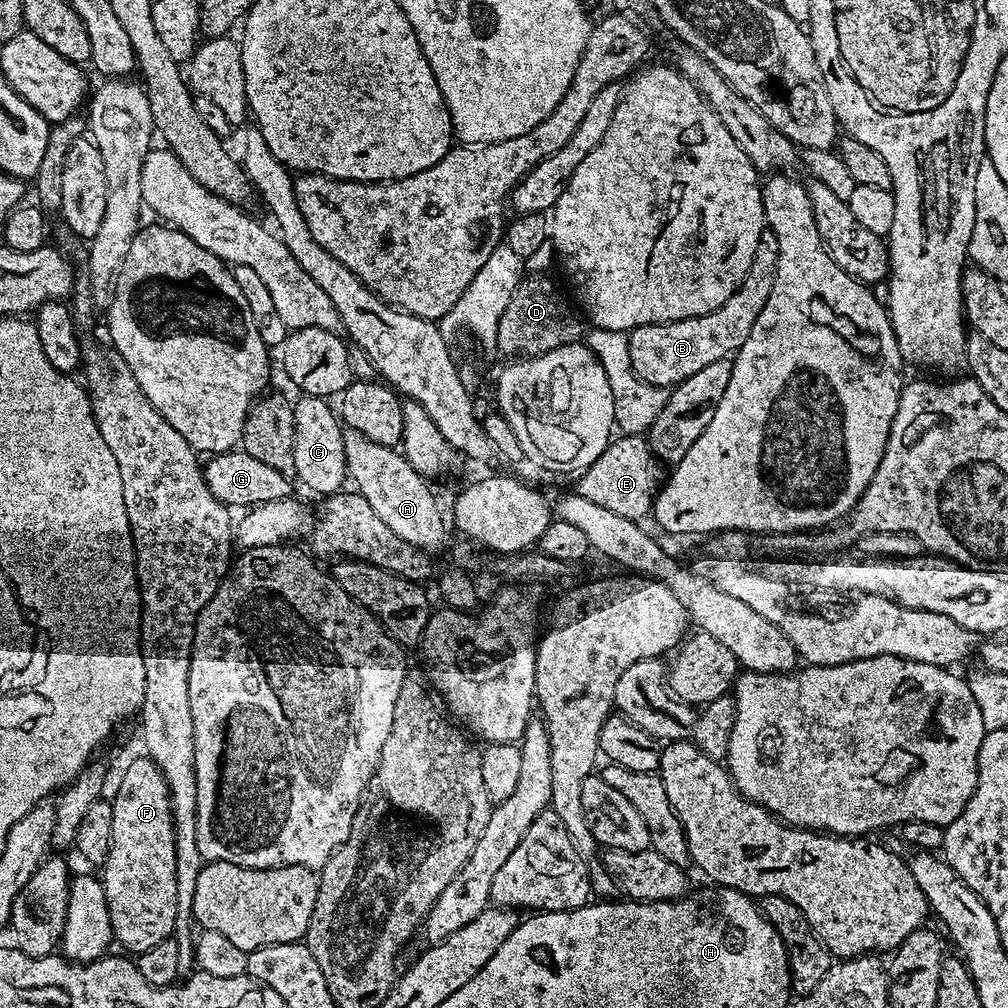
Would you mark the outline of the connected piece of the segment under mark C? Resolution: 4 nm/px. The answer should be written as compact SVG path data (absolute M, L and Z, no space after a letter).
M301 395L295 401L296 437L294 438L294 476L301 480L312 492L320 492L321 497L331 496L341 491L346 484L348 467L344 461L344 433L341 421L327 399L323 396Z

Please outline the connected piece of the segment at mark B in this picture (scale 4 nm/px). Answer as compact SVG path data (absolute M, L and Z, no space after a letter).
M766 230L758 238L754 262L750 262L750 270L746 278L742 278L742 286L738 286L718 310L669 324L643 324L627 333L633 374L644 383L668 390L690 378L690 374L698 374L698 370L710 366L710 362L735 357L742 342L750 338L750 330L754 330L754 322L758 322L758 314L762 314L762 306L766 306L766 298L770 298L770 290L774 290L777 274L778 238Z

